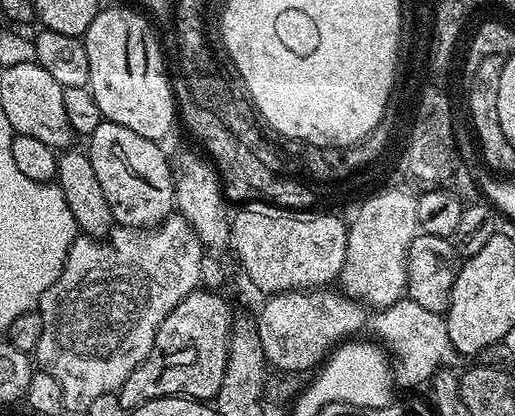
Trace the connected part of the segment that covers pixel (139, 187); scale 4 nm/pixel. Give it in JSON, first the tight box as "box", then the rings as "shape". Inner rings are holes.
{"box":[88,122,175,227],"shape":[[[102,122],[88,137],[88,154],[92,161],[92,169],[100,180],[100,189],[104,189],[104,197],[108,197],[108,205],[114,214],[115,224],[124,227],[154,227],[175,214],[174,172],[172,163],[166,160],[159,144],[148,137],[140,137],[140,133],[132,133],[132,129],[124,129],[124,125]]]}

